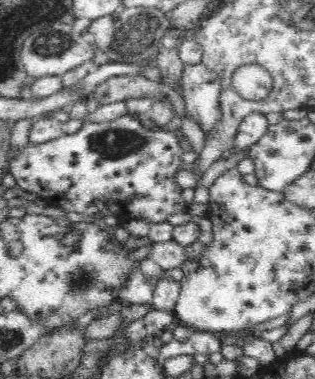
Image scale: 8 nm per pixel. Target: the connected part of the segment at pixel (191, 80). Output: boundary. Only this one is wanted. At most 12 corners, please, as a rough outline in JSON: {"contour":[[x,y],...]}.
{"contour":[[186,66],[187,115],[208,136],[220,124],[218,73]]}

